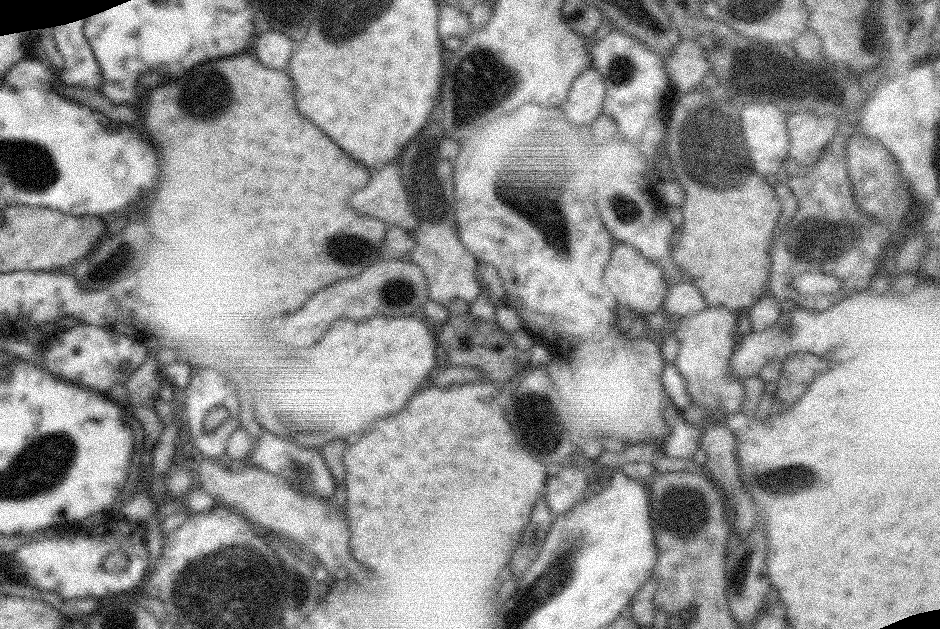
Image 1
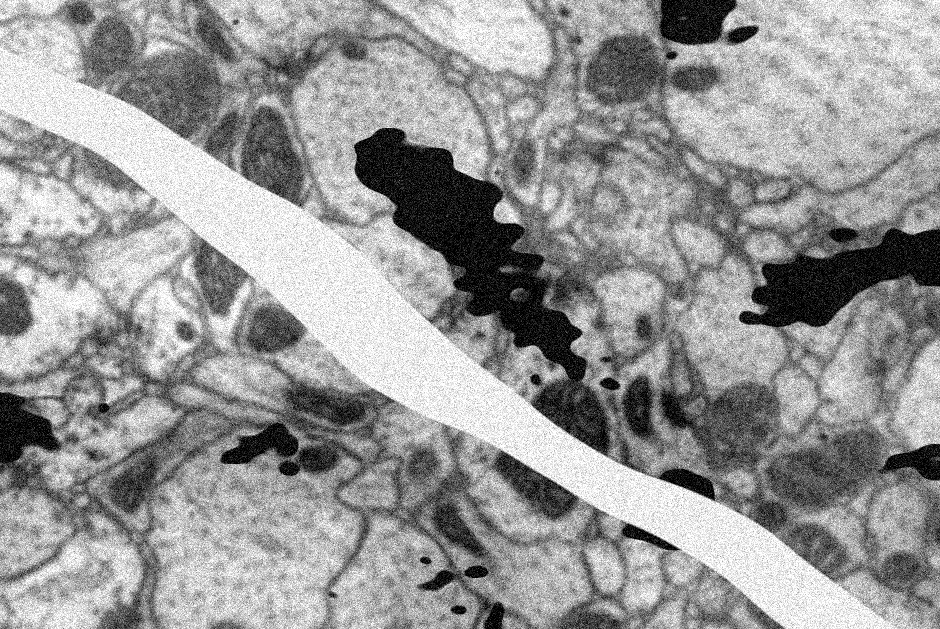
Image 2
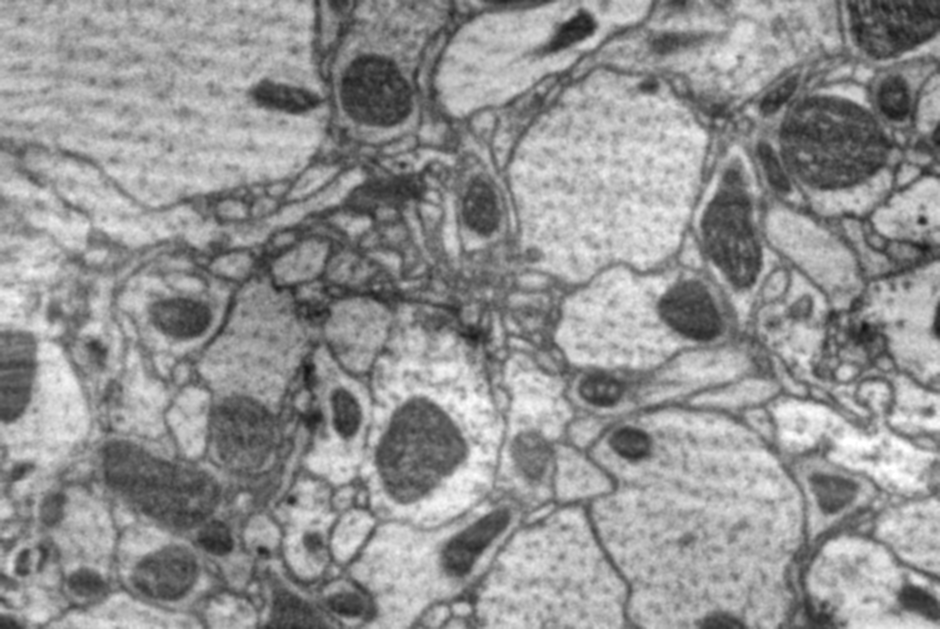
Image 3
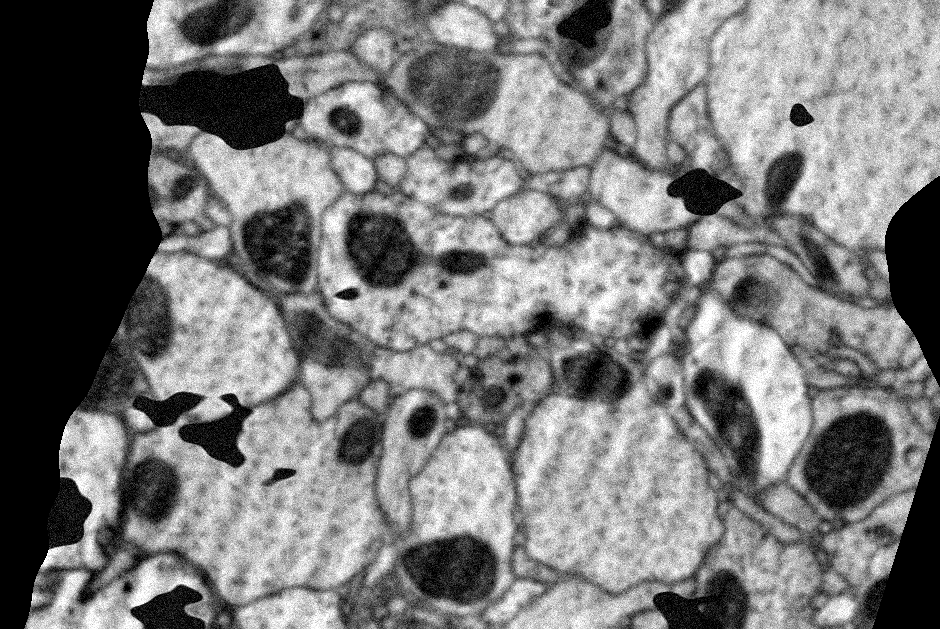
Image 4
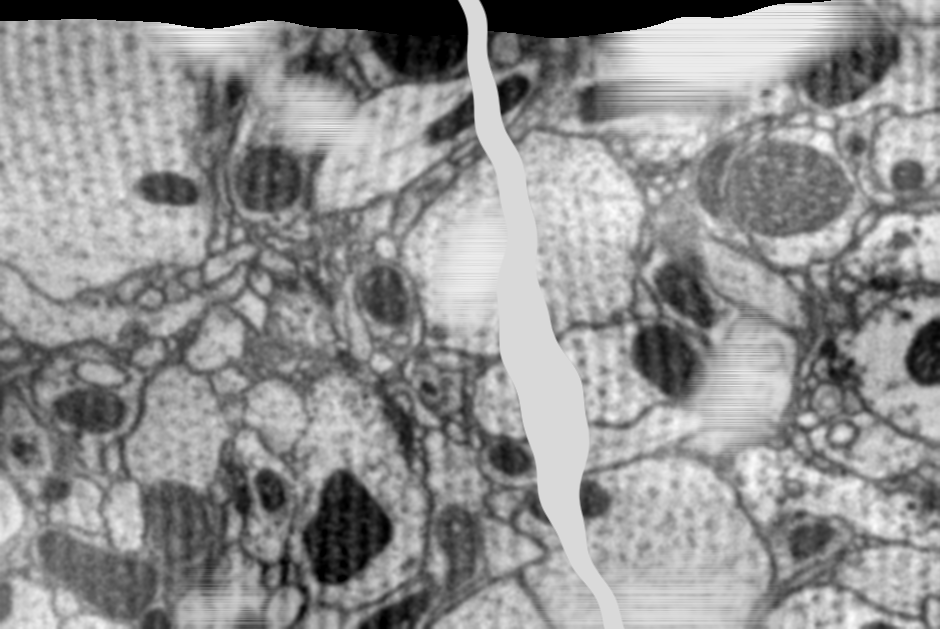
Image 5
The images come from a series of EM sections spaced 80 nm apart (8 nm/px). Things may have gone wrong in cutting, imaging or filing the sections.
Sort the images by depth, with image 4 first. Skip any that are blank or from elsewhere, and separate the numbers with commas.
4, 1, 5, 3, 2

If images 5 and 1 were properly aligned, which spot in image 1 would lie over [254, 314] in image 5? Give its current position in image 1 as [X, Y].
[669, 378]

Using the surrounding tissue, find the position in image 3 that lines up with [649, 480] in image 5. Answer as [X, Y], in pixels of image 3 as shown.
[683, 425]

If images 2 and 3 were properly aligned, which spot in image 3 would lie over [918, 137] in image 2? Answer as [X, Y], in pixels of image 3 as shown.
[84, 151]

